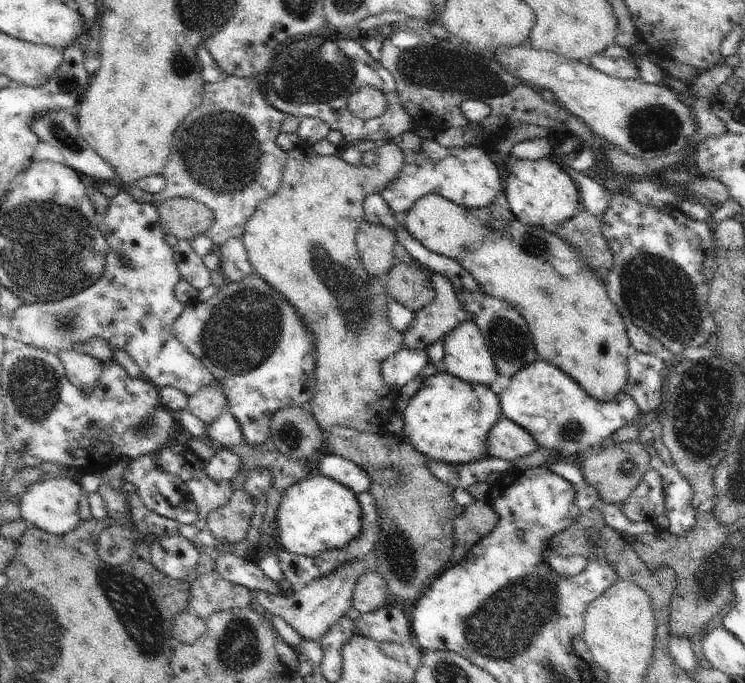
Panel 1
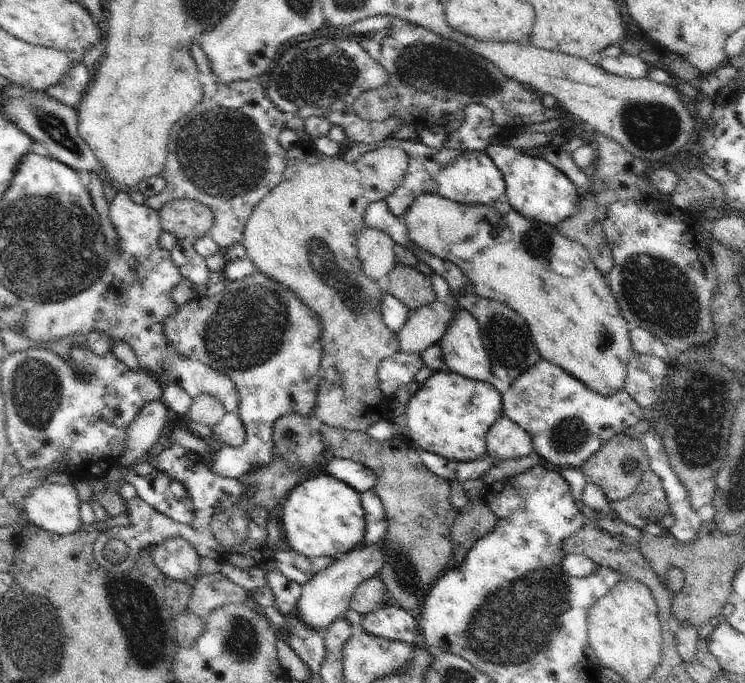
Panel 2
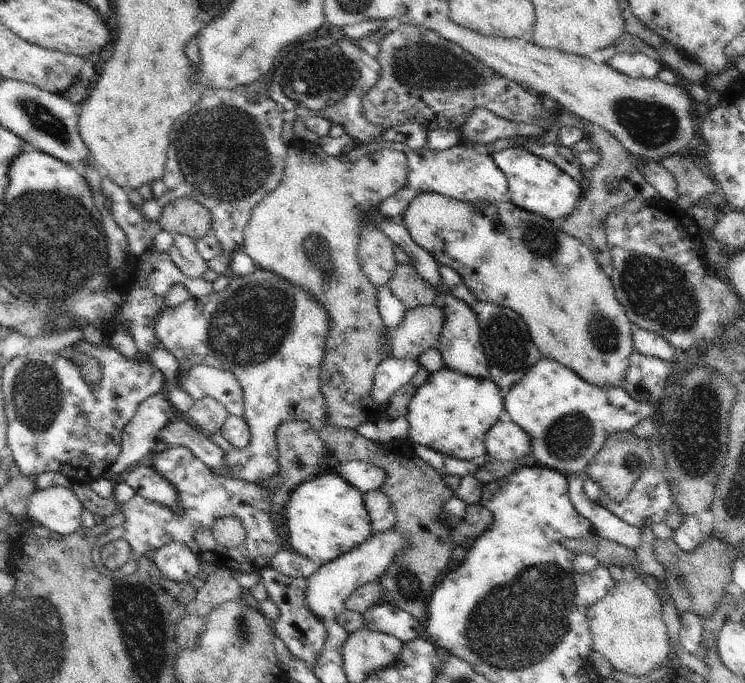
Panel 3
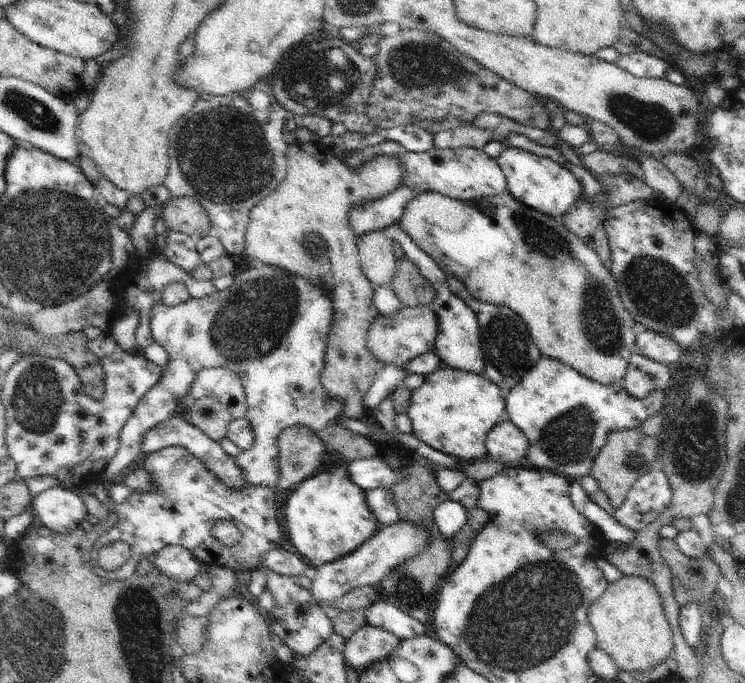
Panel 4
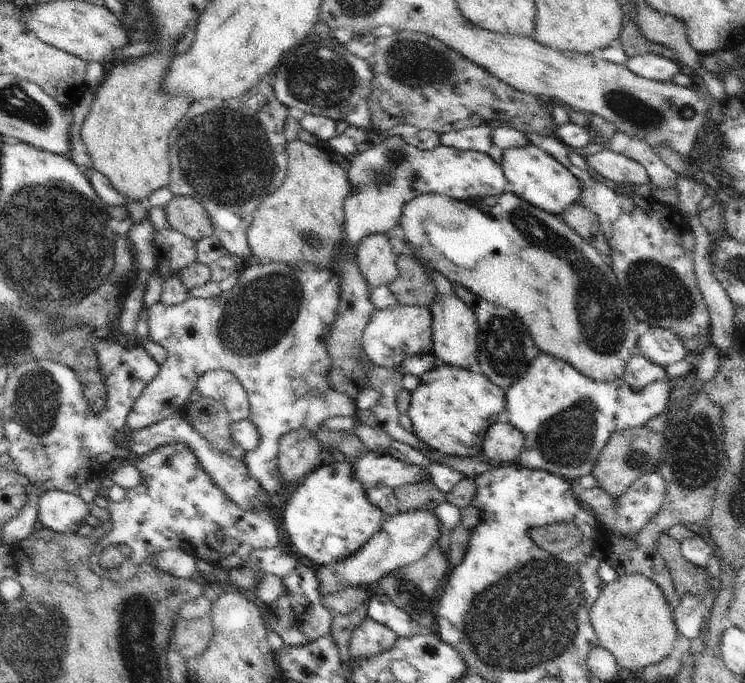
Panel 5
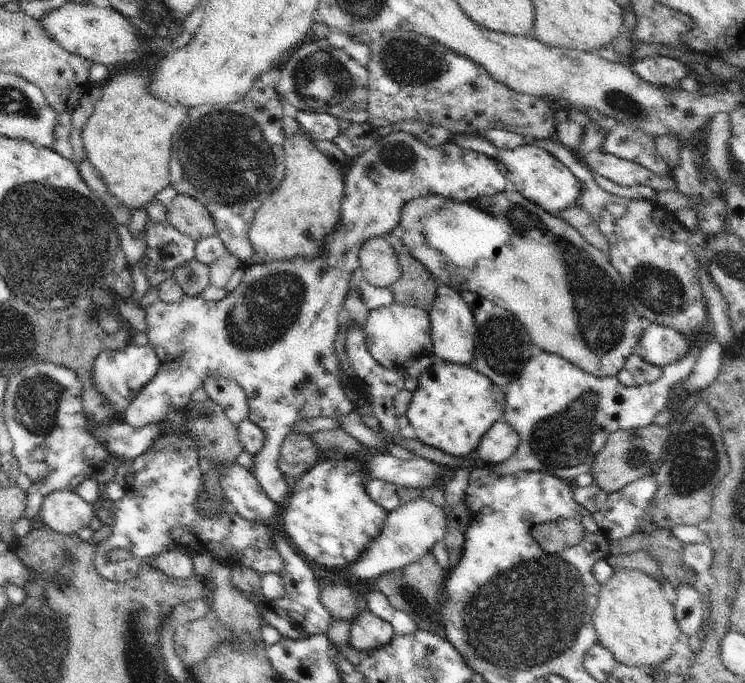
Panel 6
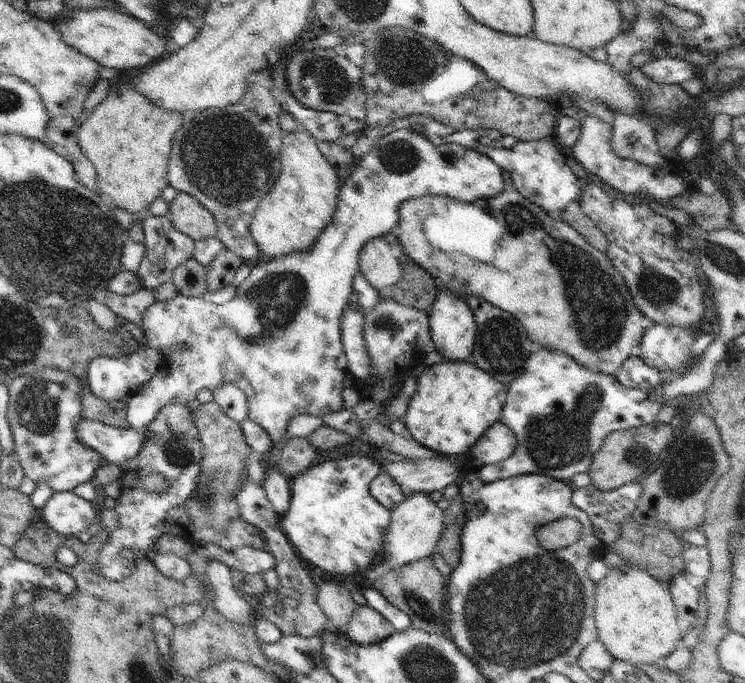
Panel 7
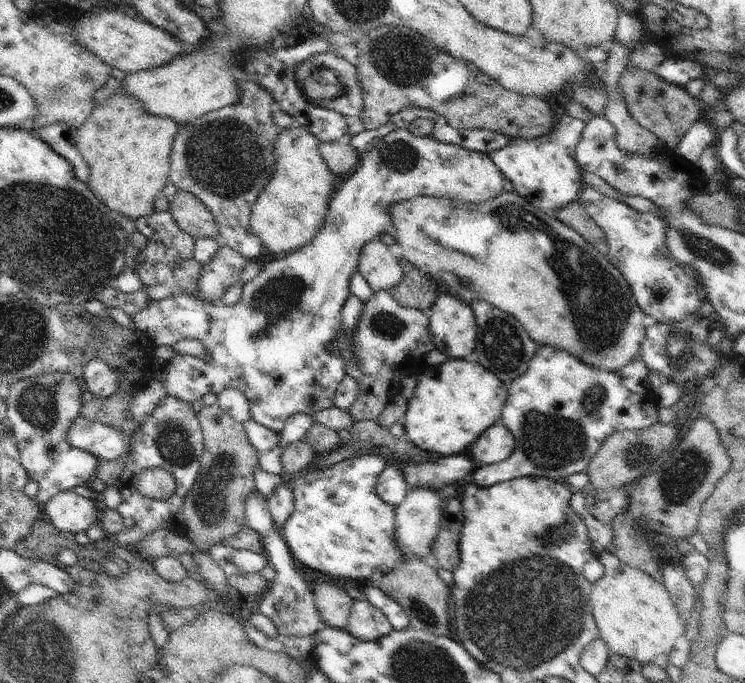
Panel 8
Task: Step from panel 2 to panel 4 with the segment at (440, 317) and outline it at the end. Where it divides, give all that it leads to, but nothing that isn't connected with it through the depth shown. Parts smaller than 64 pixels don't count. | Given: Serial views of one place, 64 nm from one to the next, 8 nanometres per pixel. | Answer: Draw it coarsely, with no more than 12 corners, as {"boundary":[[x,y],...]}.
{"boundary":[[428,306],[378,315],[367,348],[385,365],[434,351],[438,317]]}

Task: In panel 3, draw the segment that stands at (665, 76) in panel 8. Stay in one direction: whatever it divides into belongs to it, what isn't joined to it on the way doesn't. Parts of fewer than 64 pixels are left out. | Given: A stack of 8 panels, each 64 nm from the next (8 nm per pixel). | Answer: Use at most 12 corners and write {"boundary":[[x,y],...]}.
{"boundary":[[618,53],[608,63],[635,79],[651,79],[664,64],[643,53]]}

